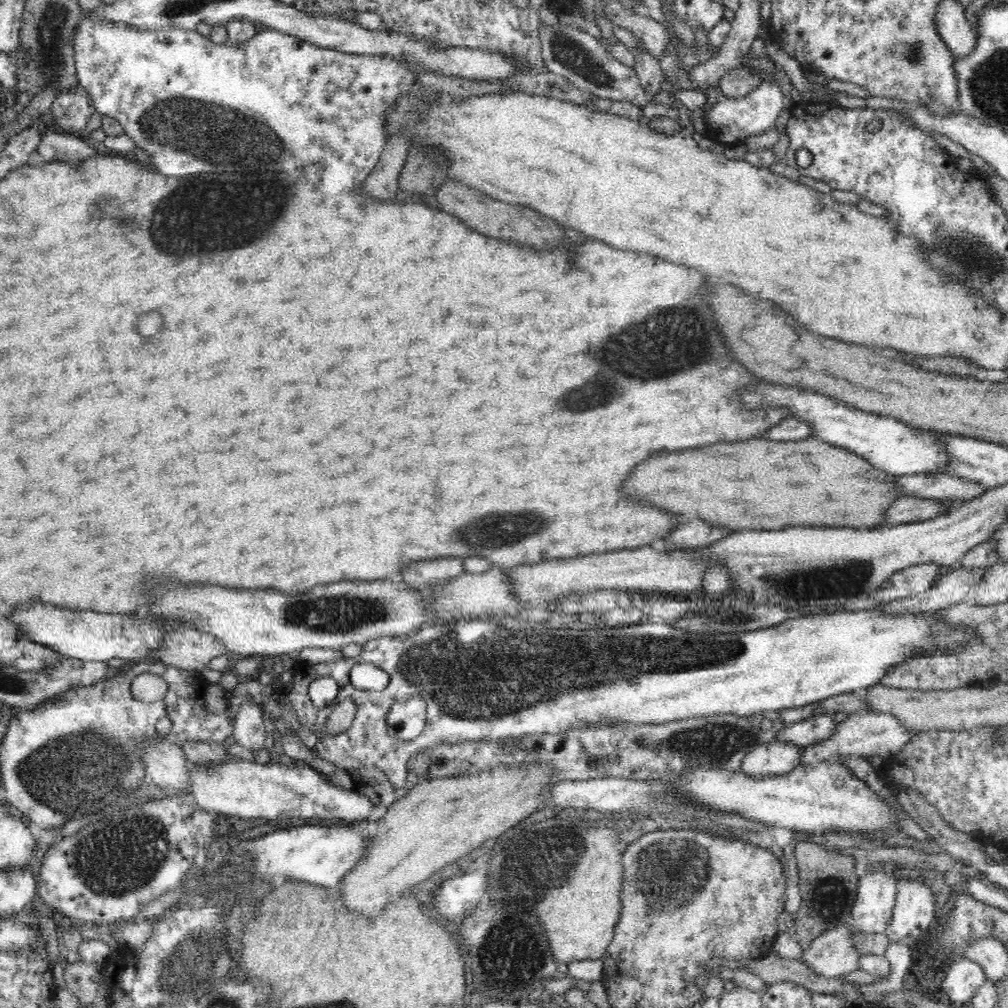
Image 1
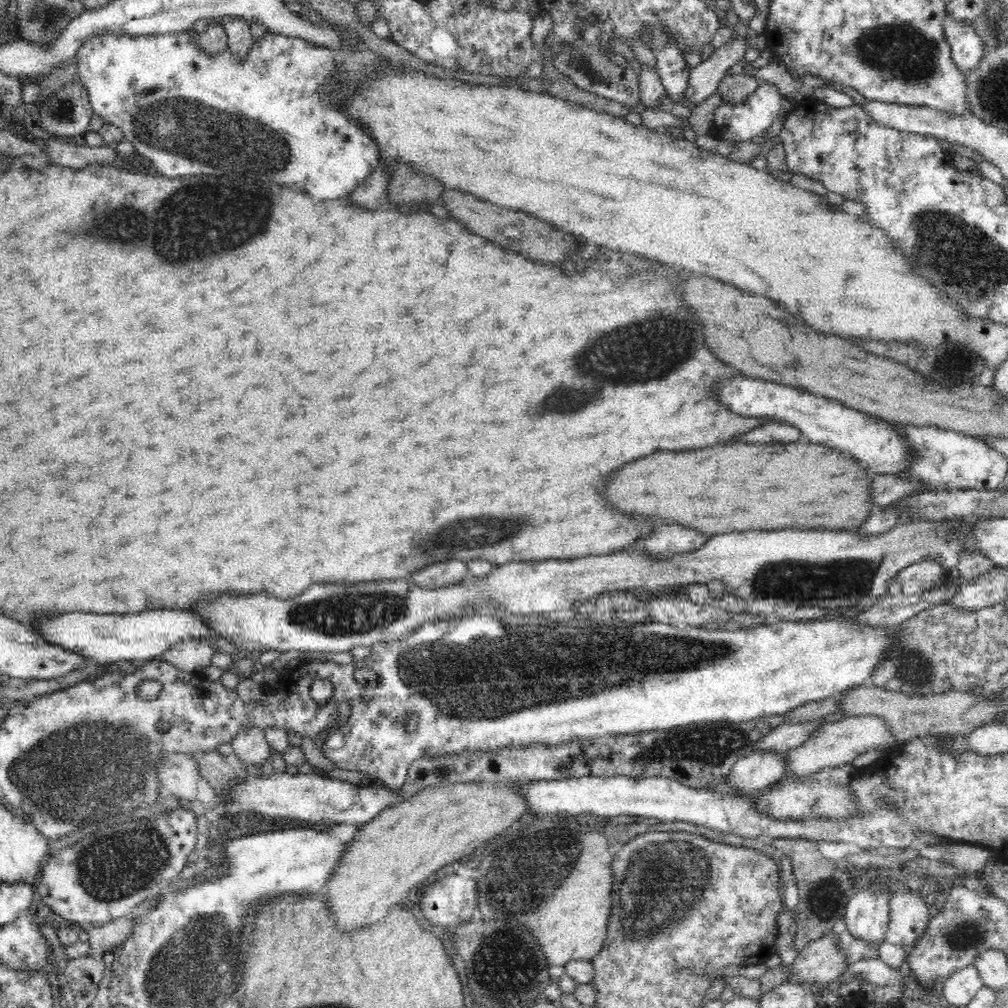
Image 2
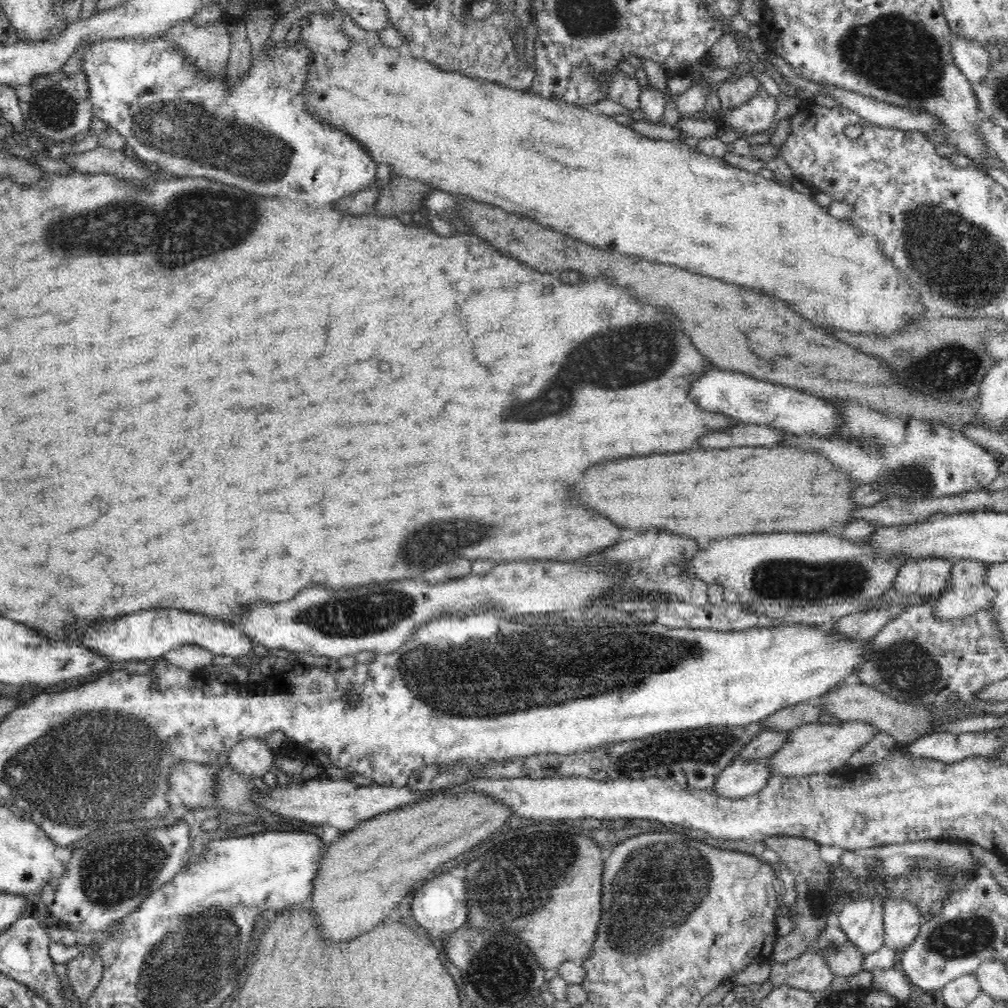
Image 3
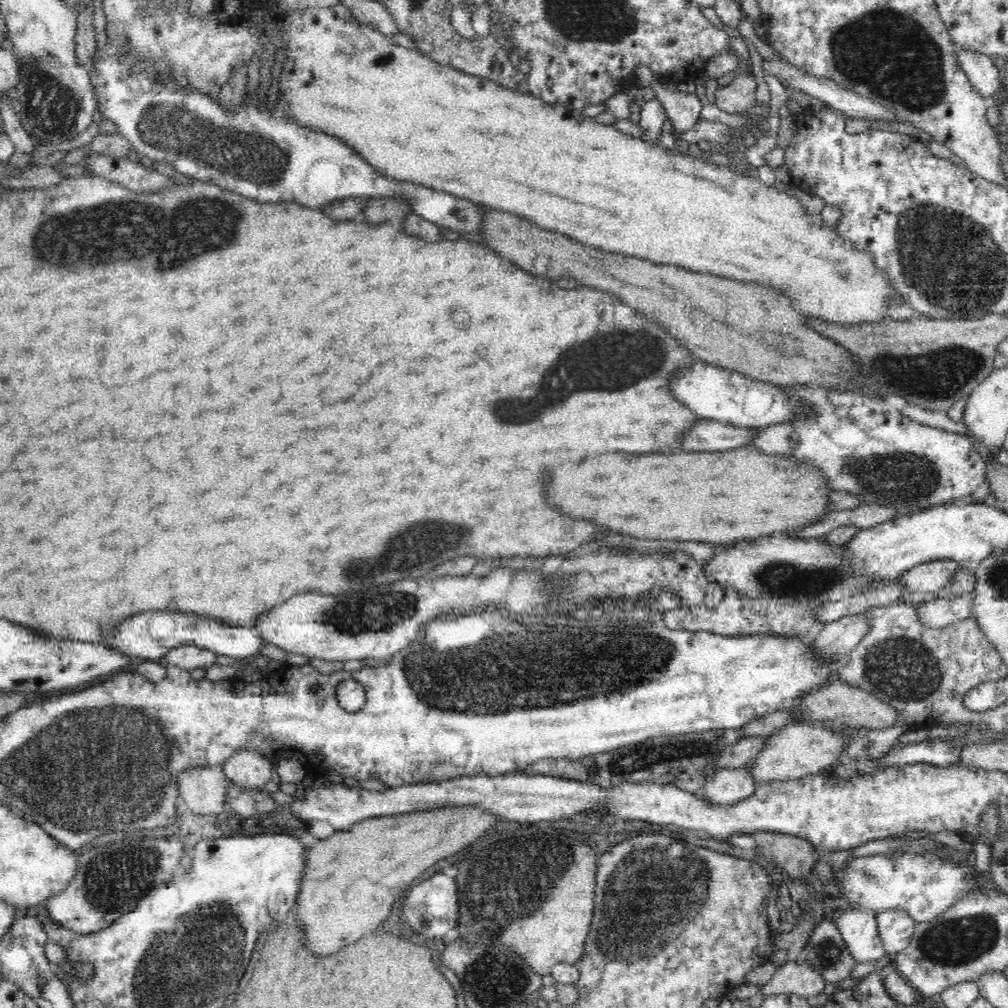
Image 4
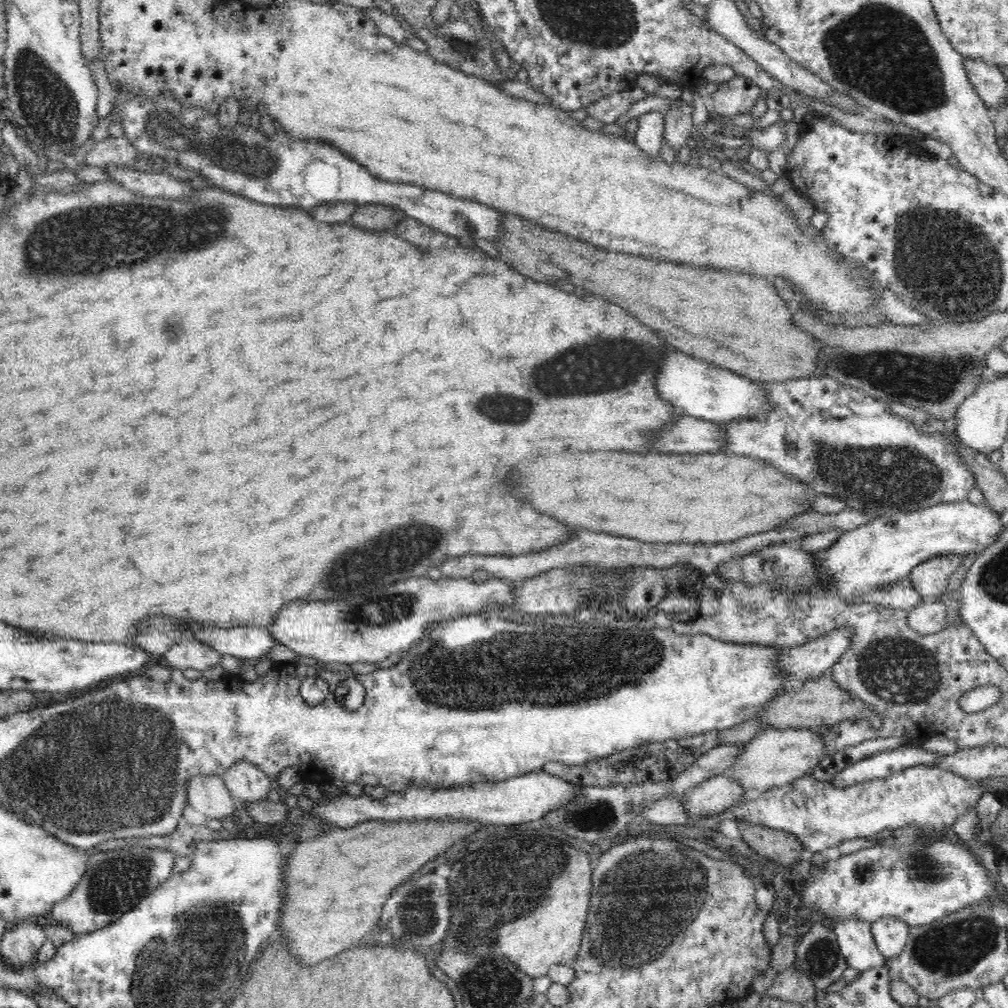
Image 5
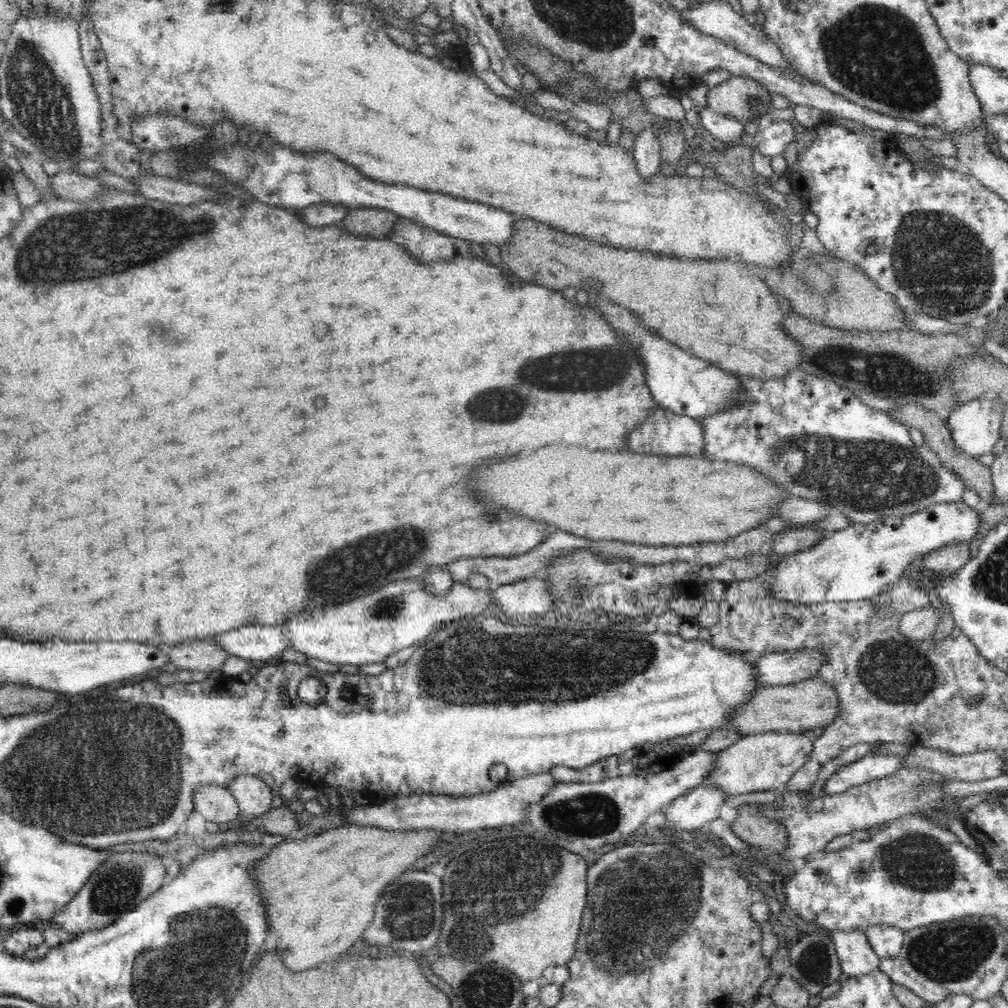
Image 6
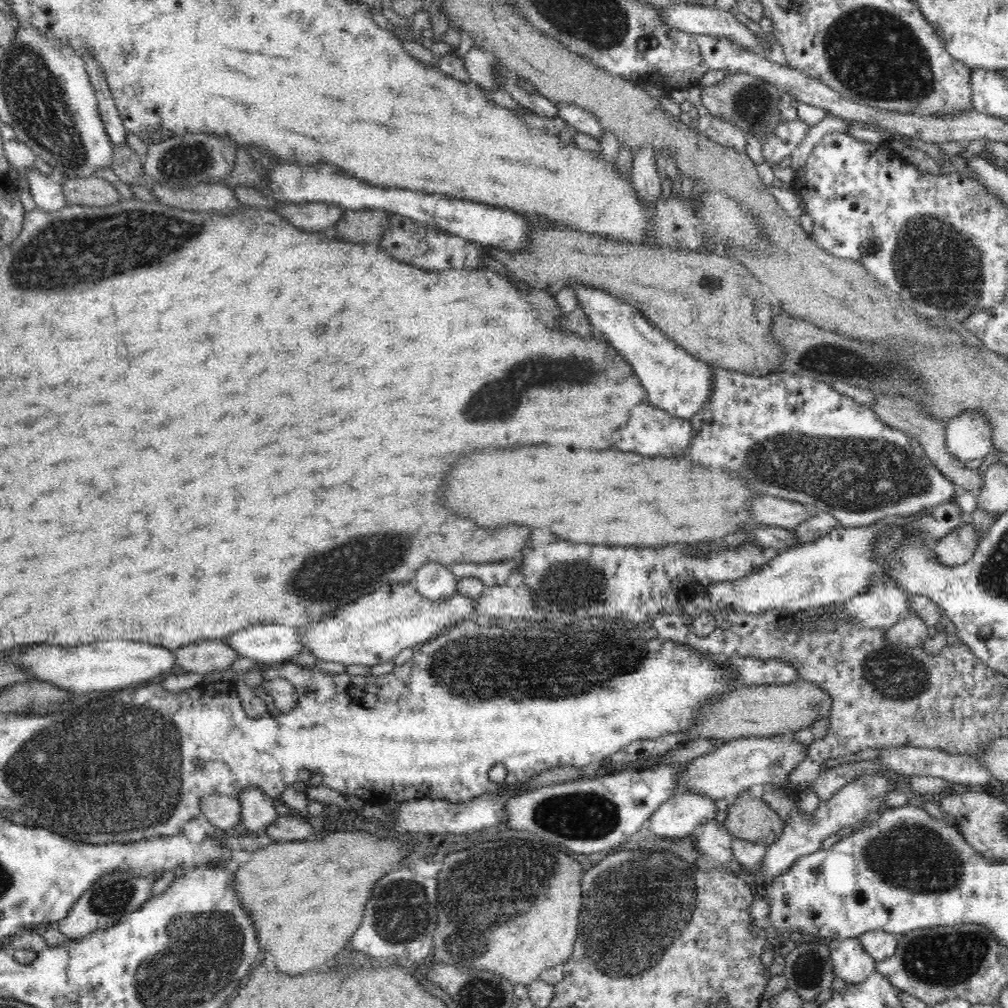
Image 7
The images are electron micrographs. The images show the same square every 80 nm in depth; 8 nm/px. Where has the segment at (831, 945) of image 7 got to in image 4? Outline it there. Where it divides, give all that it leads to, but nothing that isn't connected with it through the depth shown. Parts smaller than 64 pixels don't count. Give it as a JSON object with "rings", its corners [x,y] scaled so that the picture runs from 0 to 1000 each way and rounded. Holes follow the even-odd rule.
{"rings":[[[838,902],[830,907],[828,918],[839,943],[849,955],[870,955],[880,947],[871,928],[867,906]]]}

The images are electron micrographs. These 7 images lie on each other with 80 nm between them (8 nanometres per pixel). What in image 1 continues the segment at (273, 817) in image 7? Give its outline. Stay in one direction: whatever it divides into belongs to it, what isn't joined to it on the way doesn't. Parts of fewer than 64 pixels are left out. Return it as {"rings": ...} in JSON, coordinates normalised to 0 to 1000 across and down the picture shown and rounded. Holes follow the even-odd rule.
{"rings":[[[252,698],[240,699],[233,712],[231,724],[233,740],[240,740],[250,748],[262,744],[262,734],[265,728],[263,717],[260,703],[256,703]]]}

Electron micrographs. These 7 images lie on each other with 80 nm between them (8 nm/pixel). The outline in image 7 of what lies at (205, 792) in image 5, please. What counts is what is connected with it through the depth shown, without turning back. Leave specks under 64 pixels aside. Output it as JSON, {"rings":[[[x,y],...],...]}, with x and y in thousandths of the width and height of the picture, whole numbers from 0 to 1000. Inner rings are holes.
{"rings":[[[208,789],[200,793],[200,807],[214,821],[230,825],[240,811],[239,796],[226,789]]]}

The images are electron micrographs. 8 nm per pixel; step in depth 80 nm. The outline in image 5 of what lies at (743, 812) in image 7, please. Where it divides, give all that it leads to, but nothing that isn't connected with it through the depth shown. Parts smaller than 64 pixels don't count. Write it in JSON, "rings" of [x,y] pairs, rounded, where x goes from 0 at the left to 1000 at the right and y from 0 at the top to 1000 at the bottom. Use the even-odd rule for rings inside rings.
{"rings":[[[731,813],[731,820],[744,841],[772,858],[786,859],[796,845],[796,837],[782,824],[746,817],[741,813]]]}

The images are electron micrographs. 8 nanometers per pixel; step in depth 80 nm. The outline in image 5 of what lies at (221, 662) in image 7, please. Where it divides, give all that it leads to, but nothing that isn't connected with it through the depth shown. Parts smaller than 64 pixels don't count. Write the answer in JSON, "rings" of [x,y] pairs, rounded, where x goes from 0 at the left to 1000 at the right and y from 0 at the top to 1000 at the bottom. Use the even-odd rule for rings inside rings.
{"rings":[[[181,633],[172,639],[162,650],[164,659],[171,664],[192,664],[201,668],[218,661],[221,650],[206,641],[203,637]]]}

